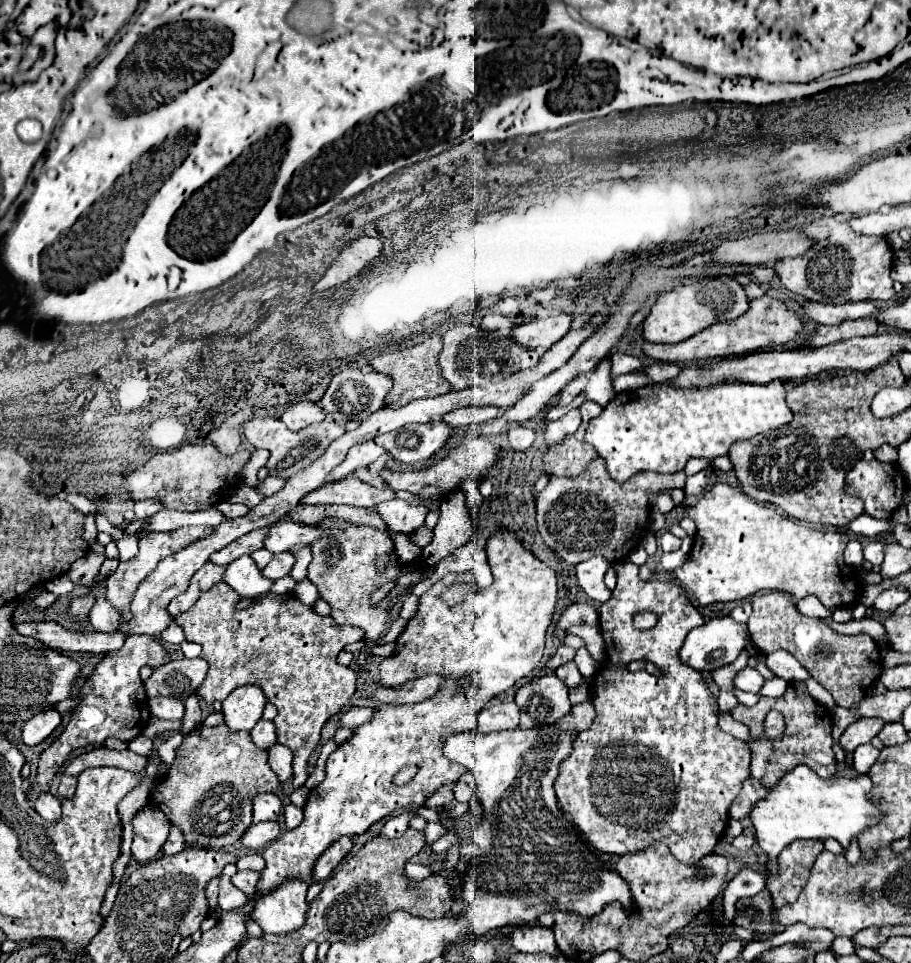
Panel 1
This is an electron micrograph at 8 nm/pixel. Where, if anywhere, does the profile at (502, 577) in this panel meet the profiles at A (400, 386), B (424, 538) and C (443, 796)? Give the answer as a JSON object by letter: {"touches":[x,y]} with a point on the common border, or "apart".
{"A":"apart","B":"apart","C":{"touches":[437,789]}}

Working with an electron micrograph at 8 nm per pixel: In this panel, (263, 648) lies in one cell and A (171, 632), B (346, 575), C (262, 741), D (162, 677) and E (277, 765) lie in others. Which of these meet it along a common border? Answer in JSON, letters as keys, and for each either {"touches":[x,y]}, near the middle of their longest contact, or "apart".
{"A":{"touches":[181,627]},"B":{"touches":[348,624]},"C":{"touches":[275,731]},"D":{"touches":[205,674]},"E":{"touches":[293,755]}}

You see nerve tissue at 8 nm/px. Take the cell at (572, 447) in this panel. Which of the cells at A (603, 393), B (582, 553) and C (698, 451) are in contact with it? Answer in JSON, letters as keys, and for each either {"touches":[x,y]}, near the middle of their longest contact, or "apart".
{"A":"apart","B":{"touches":[576,475]},"C":{"touches":[592,446]}}

